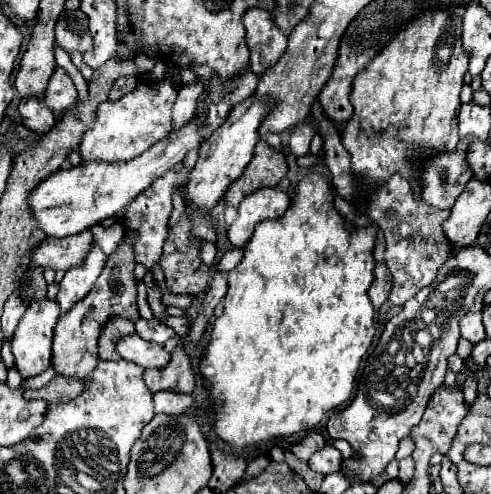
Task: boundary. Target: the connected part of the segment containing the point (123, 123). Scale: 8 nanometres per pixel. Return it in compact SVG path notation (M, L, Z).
M139 78L139 84L127 96L111 102L105 100L97 108L97 122L89 128L81 140L79 156L81 164L87 162L129 162L155 142L165 140L167 134L173 130L171 126L171 108L175 102L177 90L165 80L147 80Z

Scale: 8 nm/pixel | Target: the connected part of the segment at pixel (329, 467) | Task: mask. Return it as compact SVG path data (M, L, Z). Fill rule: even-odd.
M325 446L323 450L317 450L311 458L309 458L309 468L315 472L321 472L323 476L339 472L341 470L341 452L333 446Z

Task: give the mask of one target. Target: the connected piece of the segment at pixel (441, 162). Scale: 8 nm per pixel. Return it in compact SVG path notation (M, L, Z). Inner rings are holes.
M469 142L457 144L455 152L443 152L443 156L435 156L431 164L427 164L427 172L423 172L423 200L433 208L449 210L455 204L459 192L463 192L465 184L473 178L471 168L463 156Z

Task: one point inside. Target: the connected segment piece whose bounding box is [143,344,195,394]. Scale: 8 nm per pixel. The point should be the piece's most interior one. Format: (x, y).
(177, 376)

